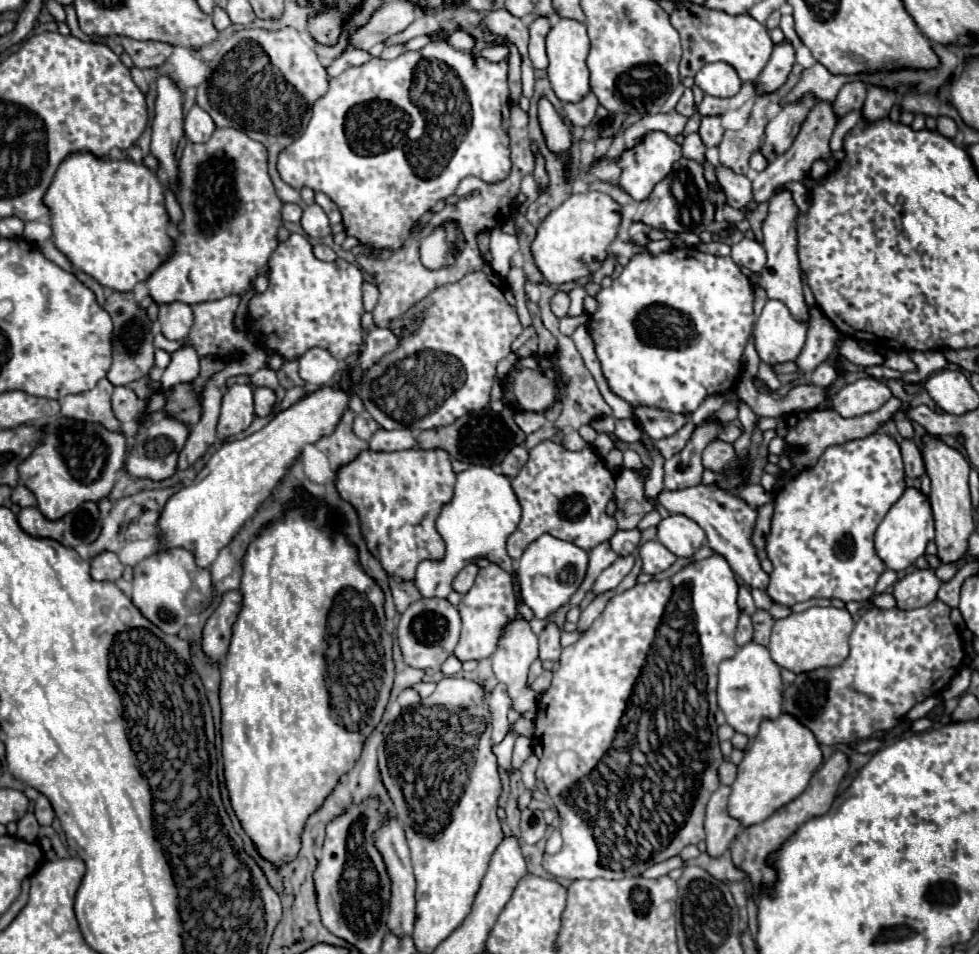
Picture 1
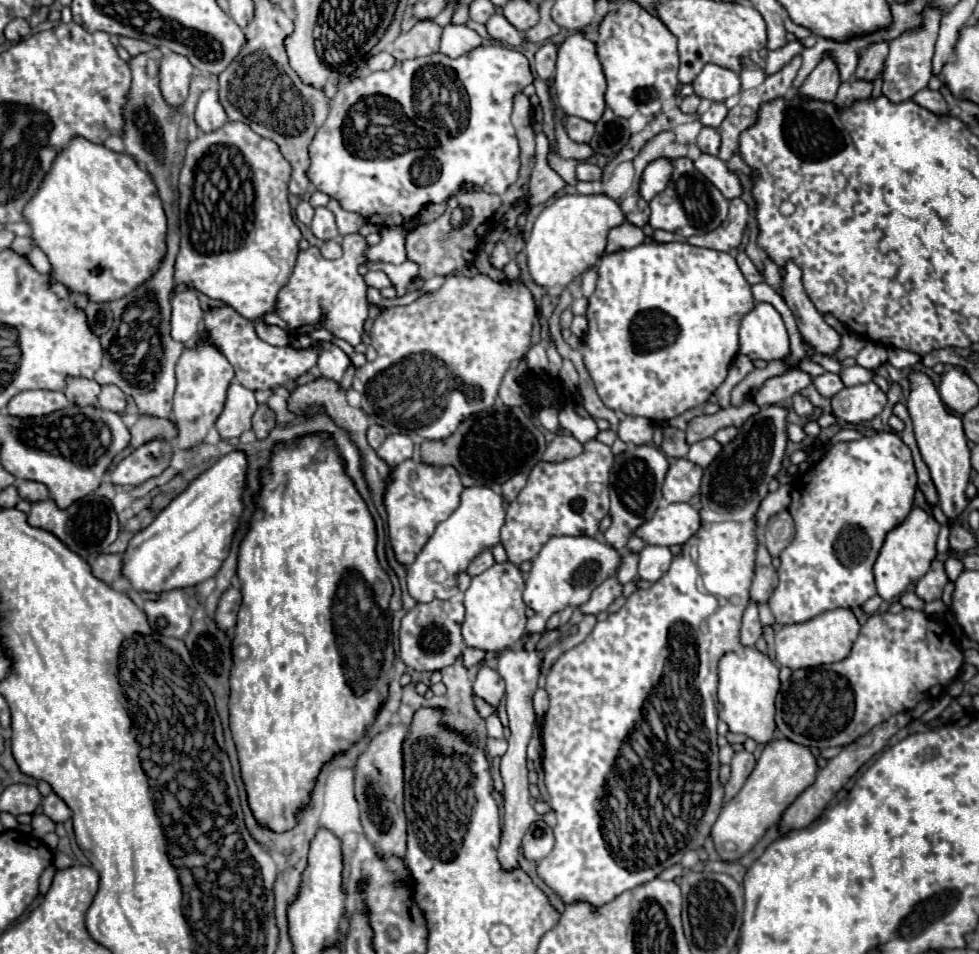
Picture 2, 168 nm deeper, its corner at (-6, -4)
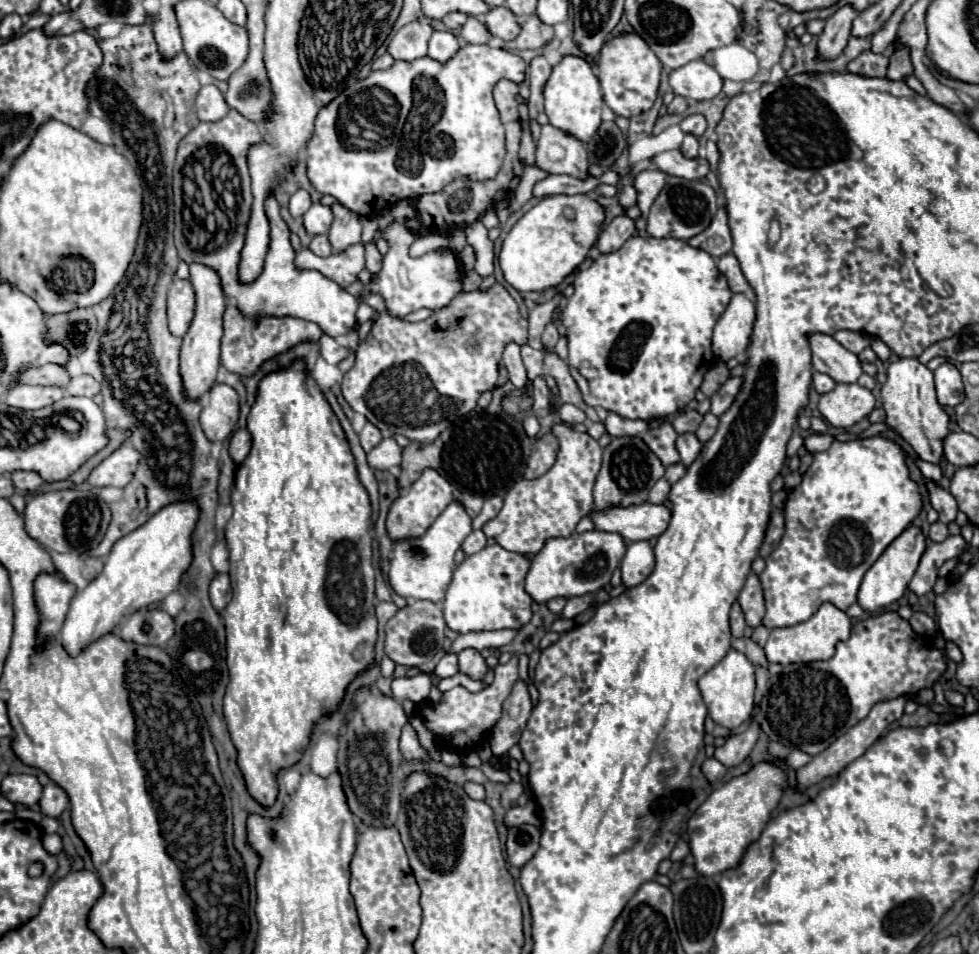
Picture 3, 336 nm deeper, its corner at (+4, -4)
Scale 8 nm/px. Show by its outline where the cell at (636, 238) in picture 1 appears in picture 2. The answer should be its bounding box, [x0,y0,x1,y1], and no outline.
[626,198,648,228]

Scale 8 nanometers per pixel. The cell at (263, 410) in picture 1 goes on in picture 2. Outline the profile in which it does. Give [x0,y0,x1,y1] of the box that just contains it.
[252,404,274,440]

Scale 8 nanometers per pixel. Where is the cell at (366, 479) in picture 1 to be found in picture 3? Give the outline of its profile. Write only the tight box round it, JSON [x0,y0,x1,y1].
[386,468,452,540]

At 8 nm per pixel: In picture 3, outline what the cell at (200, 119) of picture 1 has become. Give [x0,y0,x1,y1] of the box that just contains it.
[196,84,230,122]

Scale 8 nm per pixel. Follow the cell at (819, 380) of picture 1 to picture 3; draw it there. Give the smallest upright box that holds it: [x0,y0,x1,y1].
[812,370,836,394]

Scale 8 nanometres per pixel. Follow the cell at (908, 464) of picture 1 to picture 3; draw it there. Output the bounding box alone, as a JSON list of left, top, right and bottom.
[926,480,958,524]

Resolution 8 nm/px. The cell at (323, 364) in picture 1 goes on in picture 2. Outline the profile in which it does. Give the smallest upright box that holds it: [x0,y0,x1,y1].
[318,344,350,380]

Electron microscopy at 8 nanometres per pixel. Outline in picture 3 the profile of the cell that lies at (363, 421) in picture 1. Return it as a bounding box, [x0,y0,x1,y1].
[360,422,382,452]

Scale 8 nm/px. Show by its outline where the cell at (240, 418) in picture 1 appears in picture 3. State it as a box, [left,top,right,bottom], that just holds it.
[200,384,238,442]

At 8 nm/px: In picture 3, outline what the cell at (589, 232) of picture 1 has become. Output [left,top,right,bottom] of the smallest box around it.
[500,194,604,292]

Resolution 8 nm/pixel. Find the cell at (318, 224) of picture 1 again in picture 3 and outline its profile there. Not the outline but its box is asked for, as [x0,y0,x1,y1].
[304,204,332,236]

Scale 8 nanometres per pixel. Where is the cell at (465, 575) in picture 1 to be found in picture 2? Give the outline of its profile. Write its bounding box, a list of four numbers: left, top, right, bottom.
[468,550,494,576]

